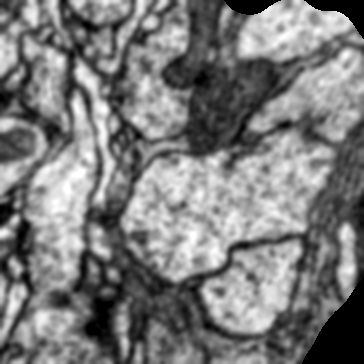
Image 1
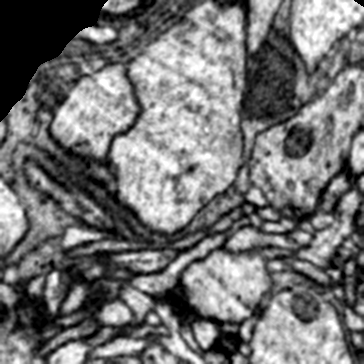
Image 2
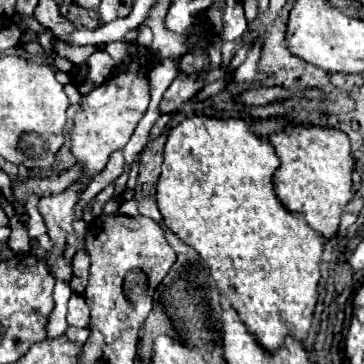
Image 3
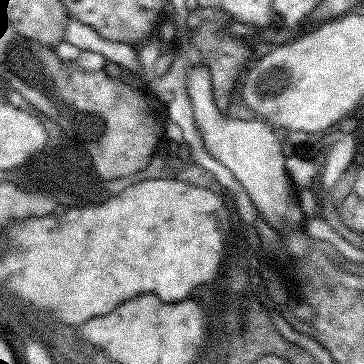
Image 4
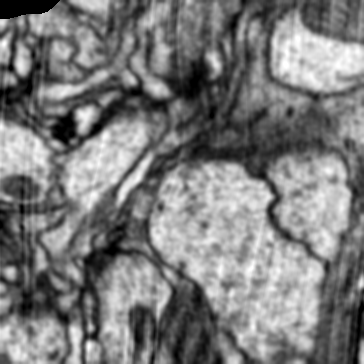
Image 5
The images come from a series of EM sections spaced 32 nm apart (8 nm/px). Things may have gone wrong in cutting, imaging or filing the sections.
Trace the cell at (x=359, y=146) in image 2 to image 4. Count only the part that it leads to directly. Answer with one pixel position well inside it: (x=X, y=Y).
(x=91, y=62)

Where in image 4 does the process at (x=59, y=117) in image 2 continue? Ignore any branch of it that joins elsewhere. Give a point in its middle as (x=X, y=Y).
(x=151, y=337)

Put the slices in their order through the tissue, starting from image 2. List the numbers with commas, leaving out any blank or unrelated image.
2, 3, 5, 4, 1

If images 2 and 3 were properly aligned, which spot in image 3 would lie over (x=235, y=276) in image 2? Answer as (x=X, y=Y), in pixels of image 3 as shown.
(x=105, y=129)

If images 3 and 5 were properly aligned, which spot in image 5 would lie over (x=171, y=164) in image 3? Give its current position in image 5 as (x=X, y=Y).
(x=164, y=202)

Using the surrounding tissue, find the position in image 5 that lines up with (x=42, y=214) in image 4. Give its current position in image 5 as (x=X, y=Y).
(x=230, y=337)

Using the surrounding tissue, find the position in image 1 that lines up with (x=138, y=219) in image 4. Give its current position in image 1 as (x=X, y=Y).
(x=187, y=185)

